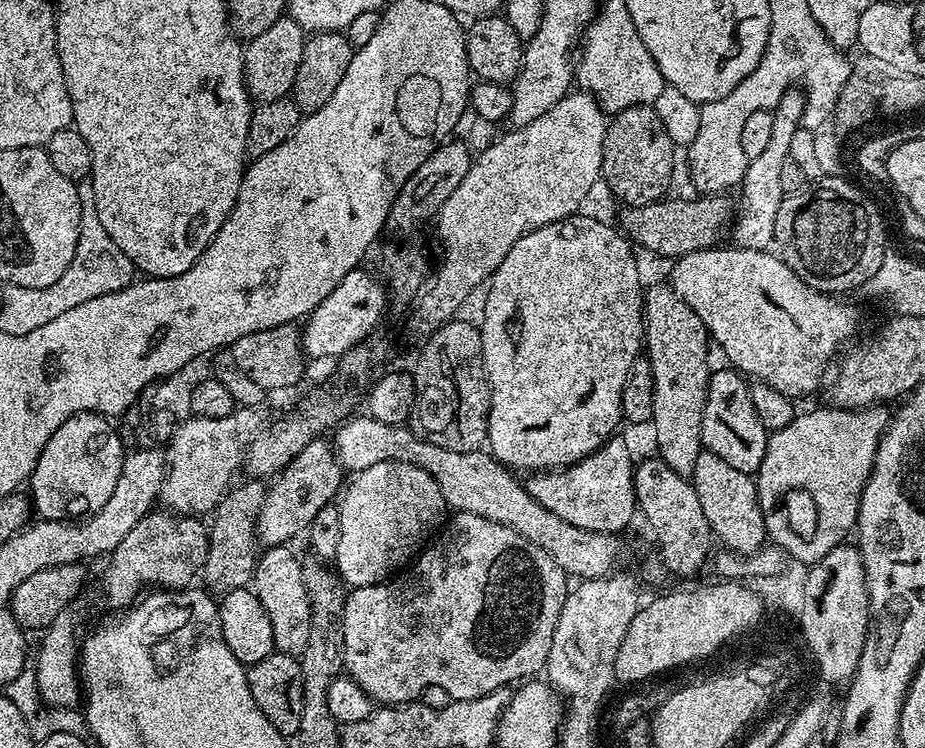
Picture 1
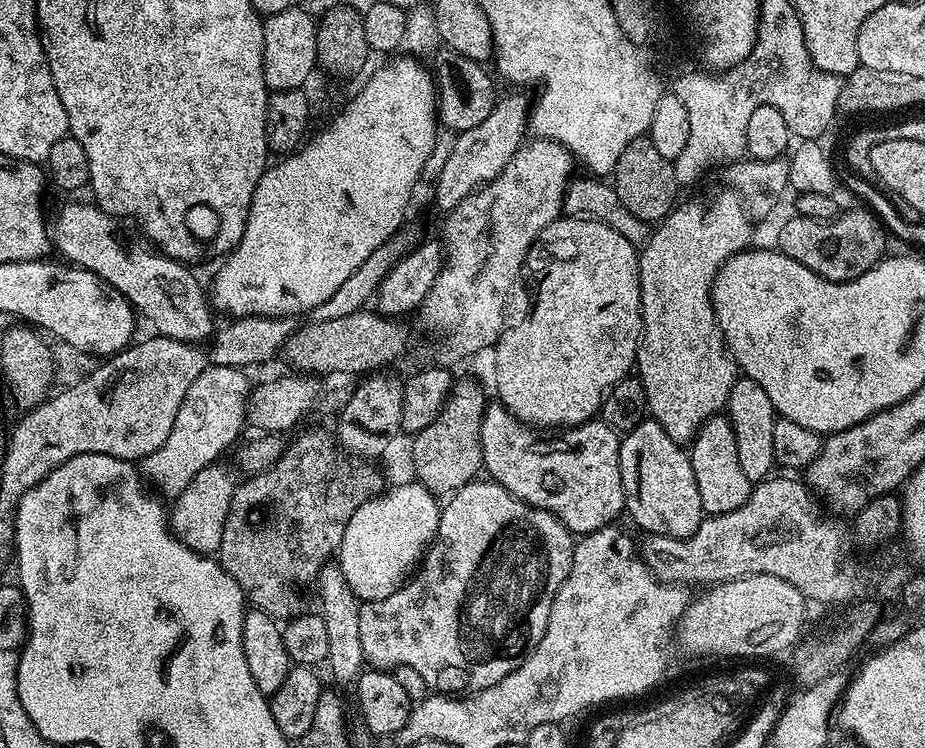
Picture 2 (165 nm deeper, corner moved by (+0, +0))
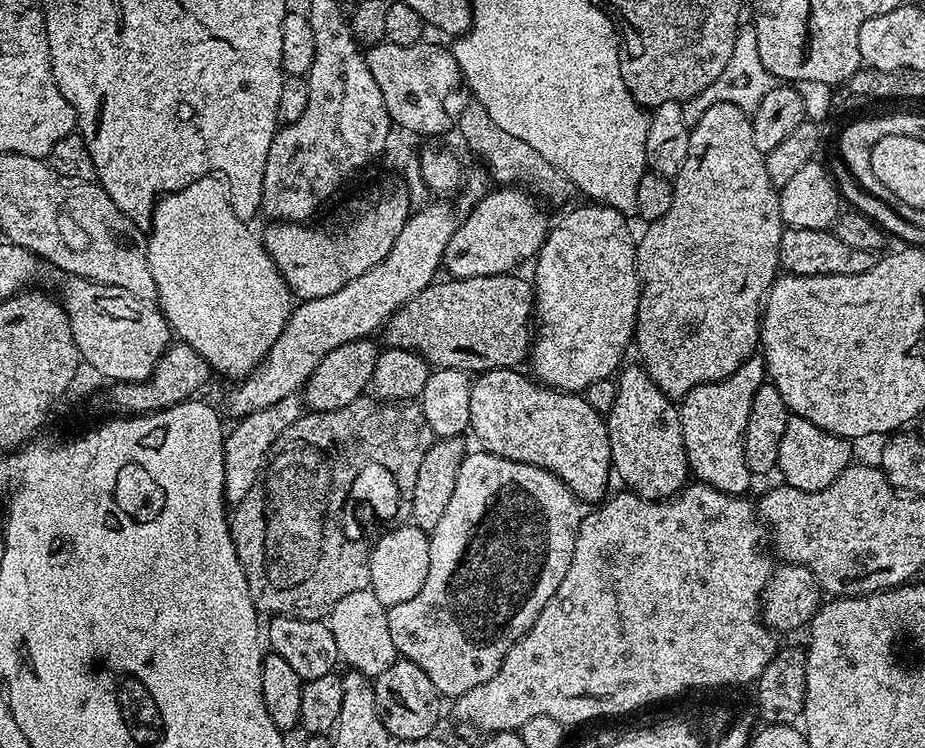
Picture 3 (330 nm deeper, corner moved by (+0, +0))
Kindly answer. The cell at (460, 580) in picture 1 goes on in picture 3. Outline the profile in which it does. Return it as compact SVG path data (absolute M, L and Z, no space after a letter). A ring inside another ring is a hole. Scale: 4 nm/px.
M488 456L484 459L486 459L485 466L465 464L458 470L453 497L450 498L450 503L446 506L441 521L429 533L430 566L422 588L408 602L402 602L387 609L388 630L392 628L416 628L416 648L404 648L399 652L399 655L405 660L416 658L418 666L422 662L422 666L426 666L426 672L434 674L430 677L430 682L434 682L434 686L440 692L441 697L444 698L448 698L448 696L449 698L455 698L466 694L470 690L474 690L474 686L482 686L482 682L490 682L490 678L494 678L494 674L498 674L510 646L514 646L514 642L518 642L528 633L530 626L534 626L538 614L542 614L546 602L550 602L550 598L554 598L558 586L562 586L562 578L566 578L566 570L570 570L576 532L580 529L582 519L581 501L577 500L576 495L554 473L533 464L518 463L501 456ZM518 614L520 614L520 624L524 624L524 628L512 628L514 618L518 618ZM450 628L476 628L476 638L466 640L466 638L462 638L462 632L454 632Z

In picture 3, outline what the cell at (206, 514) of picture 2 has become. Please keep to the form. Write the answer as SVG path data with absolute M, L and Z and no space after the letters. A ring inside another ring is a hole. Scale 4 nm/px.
M294 395L282 398L282 402L274 402L274 406L266 406L266 410L241 416L235 421L236 429L233 432L231 429L224 438L224 498L229 505L235 506L242 502L242 498L246 498L246 494L250 494L250 486L254 486L260 476L271 453L272 444L301 415L301 397Z

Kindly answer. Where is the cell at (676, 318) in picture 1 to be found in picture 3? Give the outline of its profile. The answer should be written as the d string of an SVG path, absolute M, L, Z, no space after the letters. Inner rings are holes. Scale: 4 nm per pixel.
M718 102L710 106L698 118L698 122L690 128L690 150L689 158L682 166L682 170L674 178L672 185L672 201L670 210L662 218L651 221L644 232L644 237L639 237L636 245L636 272L640 275L640 301L638 302L638 314L636 315L636 335L634 337L634 348L644 355L642 367L650 374L650 378L670 398L683 398L694 386L718 382L742 362L746 362L757 351L760 343L760 317L762 305L768 290L771 288L780 267L780 236L786 227L782 214L780 213L780 194L774 183L772 173L766 170L764 161L765 153L754 146L754 130L752 129L752 117L738 106L730 102Z

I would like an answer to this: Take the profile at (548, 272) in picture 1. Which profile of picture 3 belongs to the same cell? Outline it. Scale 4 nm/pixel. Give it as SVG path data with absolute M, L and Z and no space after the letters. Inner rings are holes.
M599 202L585 203L585 208L576 208L573 212L568 212L560 221L553 223L548 230L548 237L544 239L544 245L540 247L540 252L534 258L536 264L536 280L534 279L534 336L530 347L530 369L531 375L539 383L546 384L558 392L583 393L585 388L590 386L590 382L609 379L621 367L620 359L624 356L624 351L630 348L636 335L636 315L638 314L638 302L640 301L640 275L636 272L636 245L637 241L632 240L632 232L628 229L629 217L620 213L616 208L611 208L609 204Z

